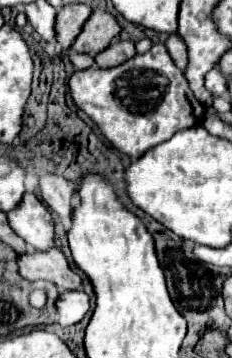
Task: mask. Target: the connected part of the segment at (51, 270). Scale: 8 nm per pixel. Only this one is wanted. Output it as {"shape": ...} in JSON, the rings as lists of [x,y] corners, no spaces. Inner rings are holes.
{"shape":[[[51,247],[47,251],[29,251],[27,255],[19,255],[17,259],[19,275],[29,281],[51,281],[59,291],[79,289],[81,277],[69,269],[69,263],[59,247]]]}

